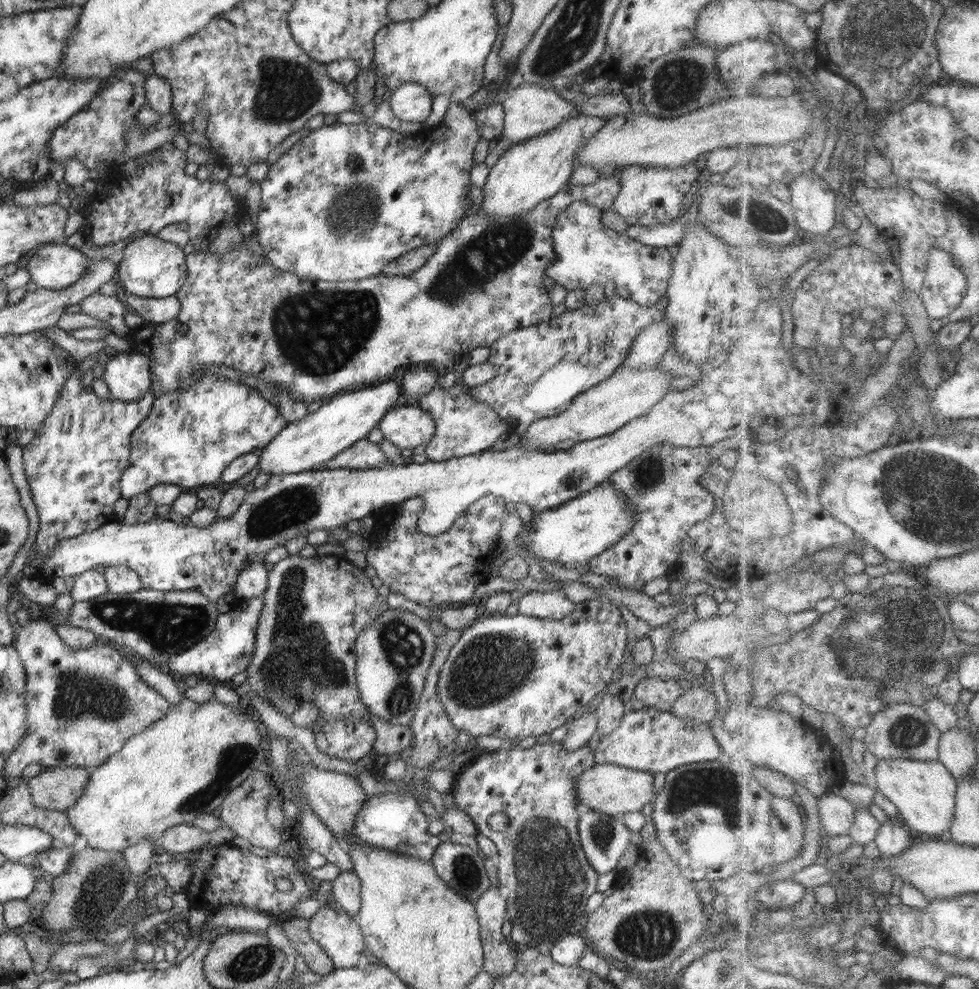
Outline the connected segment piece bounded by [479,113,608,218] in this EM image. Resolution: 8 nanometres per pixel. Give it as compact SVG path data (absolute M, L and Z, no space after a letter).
M580 113L546 133L512 144L489 171L487 182L482 187L484 203L479 213L489 218L523 214L562 191L577 168L574 160L580 146L584 146L586 138L596 134L607 121L605 117Z

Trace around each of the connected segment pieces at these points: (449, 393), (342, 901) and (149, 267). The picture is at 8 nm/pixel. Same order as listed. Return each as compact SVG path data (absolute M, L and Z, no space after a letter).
M439 381L428 394L420 396L419 406L430 412L436 422L436 432L424 446L424 454L428 457L428 461L442 462L490 451L502 434L510 432L506 421L502 420L490 405L472 398L470 390L472 387L459 381L453 387L444 389L440 387Z
M340 871L331 881L331 895L340 912L348 913L356 918L361 907L361 882L355 871Z
M147 234L138 238L124 248L124 255L116 266L116 280L120 288L142 298L168 298L175 296L186 282L187 262L183 248L165 242L155 235Z

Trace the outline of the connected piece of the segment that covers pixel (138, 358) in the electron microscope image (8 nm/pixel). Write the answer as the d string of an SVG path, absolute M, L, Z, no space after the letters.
M118 352L110 358L103 358L106 369L103 379L110 390L110 398L122 402L136 402L151 389L152 372L150 360L140 353Z

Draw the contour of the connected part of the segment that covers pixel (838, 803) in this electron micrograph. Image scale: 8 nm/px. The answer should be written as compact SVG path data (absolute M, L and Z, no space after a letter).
M831 799L823 803L819 812L825 837L851 834L858 809L845 799Z

